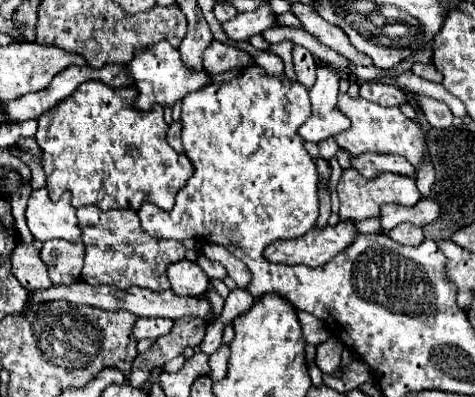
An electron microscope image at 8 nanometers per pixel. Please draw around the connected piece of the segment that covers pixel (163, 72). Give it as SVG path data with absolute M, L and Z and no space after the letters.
M159 42L147 50L141 50L135 54L133 62L127 64L127 68L131 68L131 76L133 76L133 82L135 86L139 88L139 98L135 102L135 108L147 112L151 110L155 104L159 106L173 106L175 102L179 102L183 96L187 96L189 92L193 90L199 90L203 86L207 86L211 82L211 74L203 68L203 70L195 70L195 68L189 68L179 50L173 48L171 44L167 42Z

